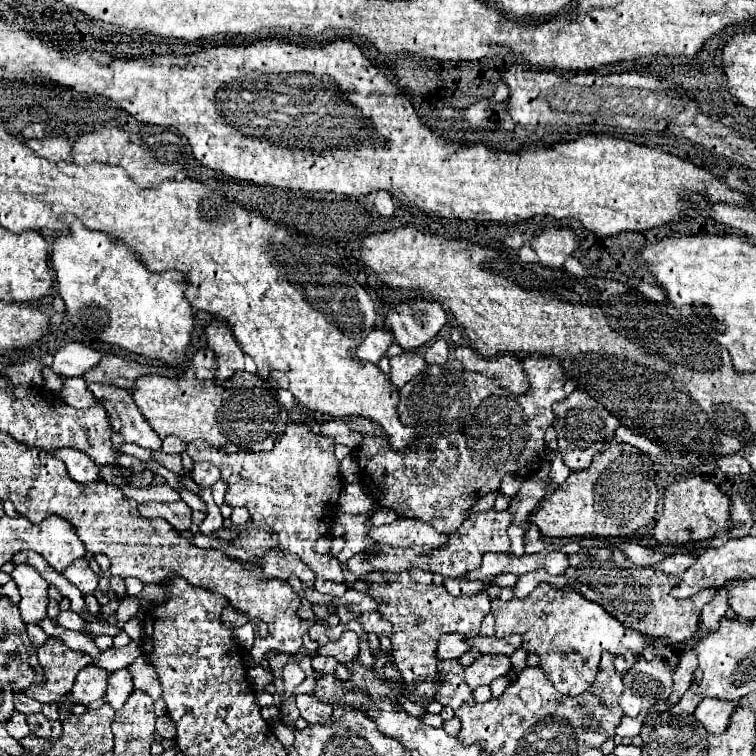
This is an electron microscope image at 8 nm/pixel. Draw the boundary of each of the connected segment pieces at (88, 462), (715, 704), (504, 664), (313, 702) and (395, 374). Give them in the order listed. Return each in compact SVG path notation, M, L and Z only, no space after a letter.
M60 448L60 450L54 450L52 456L60 458L66 464L68 474L76 482L88 484L98 480L98 468L92 462L92 458L88 458L88 454L80 454L80 450L72 450L72 448Z
M704 700L696 708L696 720L706 728L708 734L722 734L728 726L728 718L734 710L734 702L728 700Z
M482 654L468 668L464 668L464 682L470 688L478 688L482 684L490 684L494 678L504 676L512 668L508 656L498 654Z
M298 694L296 706L308 724L328 724L332 720L332 704L320 702L310 694Z
M404 352L402 356L396 356L390 360L390 380L396 388L402 388L404 384L408 384L410 380L418 378L420 374L424 374L426 370L426 362L422 356L414 354L414 352Z

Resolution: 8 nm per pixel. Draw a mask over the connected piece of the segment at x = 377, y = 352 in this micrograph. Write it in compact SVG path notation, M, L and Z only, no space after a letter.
M372 330L372 332L368 334L368 338L358 346L356 356L358 356L360 360L378 364L380 358L382 358L382 356L386 354L386 350L390 348L392 342L394 342L392 332L388 332L388 330Z

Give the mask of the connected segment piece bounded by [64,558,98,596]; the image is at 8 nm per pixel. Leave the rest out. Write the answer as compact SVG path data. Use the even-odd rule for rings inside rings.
M84 558L68 566L68 570L64 570L64 578L68 578L84 596L92 594L98 588L98 576L92 572L88 560Z

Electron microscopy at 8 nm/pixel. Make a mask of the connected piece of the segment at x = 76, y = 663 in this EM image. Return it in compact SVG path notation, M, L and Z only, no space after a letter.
M50 638L42 648L38 648L38 662L44 668L46 684L30 686L28 696L42 704L50 704L72 688L76 674L86 664L92 664L92 658L86 652L72 652L60 640Z

